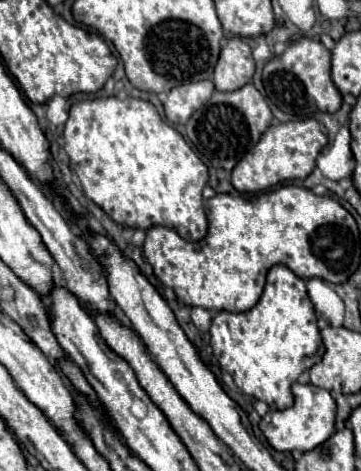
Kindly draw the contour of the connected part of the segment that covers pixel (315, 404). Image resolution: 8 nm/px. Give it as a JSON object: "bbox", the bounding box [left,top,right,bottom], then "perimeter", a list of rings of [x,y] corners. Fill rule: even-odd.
{"bbox":[260,383,336,453],"perimeter":[[[294,383],[292,393],[294,393],[294,405],[282,411],[268,411],[260,421],[260,429],[276,451],[302,451],[302,453],[312,451],[334,433],[336,403],[326,389],[314,387],[312,383],[308,385]]]}

